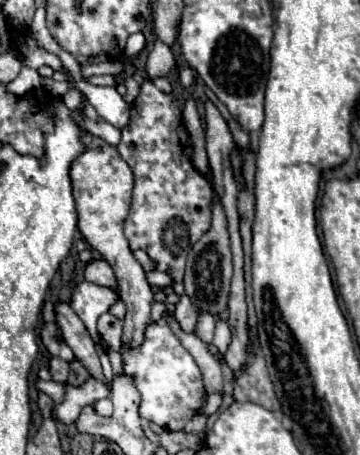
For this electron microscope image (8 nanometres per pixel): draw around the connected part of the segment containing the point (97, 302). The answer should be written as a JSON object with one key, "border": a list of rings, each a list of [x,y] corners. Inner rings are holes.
{"border":[[[80,281],[74,289],[72,289],[72,301],[70,307],[76,311],[76,315],[84,321],[84,325],[88,327],[88,332],[94,342],[98,342],[99,335],[97,331],[97,321],[102,313],[106,313],[110,309],[110,305],[118,299],[118,293],[112,289],[104,289],[98,287],[94,283]]]}

